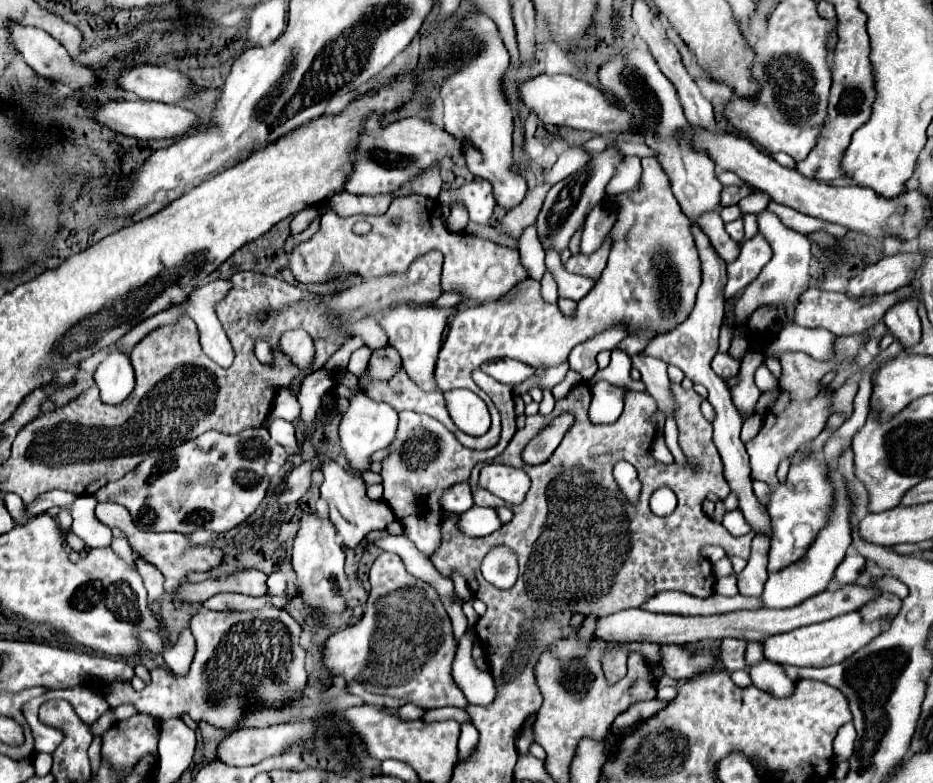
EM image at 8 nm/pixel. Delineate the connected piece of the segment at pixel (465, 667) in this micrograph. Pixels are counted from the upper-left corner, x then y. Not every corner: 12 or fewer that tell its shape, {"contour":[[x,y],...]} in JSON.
{"contour":[[464,634],[452,674],[470,704],[494,700],[494,680],[472,660],[473,640]]}

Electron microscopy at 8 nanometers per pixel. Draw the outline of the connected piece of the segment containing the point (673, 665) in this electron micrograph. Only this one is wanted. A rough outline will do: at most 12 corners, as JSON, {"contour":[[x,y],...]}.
{"contour":[[662,646],[670,678],[692,678],[714,662],[710,652],[690,656],[684,646]]}

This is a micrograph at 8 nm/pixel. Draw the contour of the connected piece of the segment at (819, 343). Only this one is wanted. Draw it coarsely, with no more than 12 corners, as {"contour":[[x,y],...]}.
{"contour":[[788,324],[770,344],[780,356],[800,350],[828,360],[836,336],[822,328]]}

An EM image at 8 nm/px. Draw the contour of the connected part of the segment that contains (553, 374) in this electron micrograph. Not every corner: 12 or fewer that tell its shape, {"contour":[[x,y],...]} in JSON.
{"contour":[[568,362],[533,375],[514,390],[528,393],[530,388],[553,388],[569,370]]}

